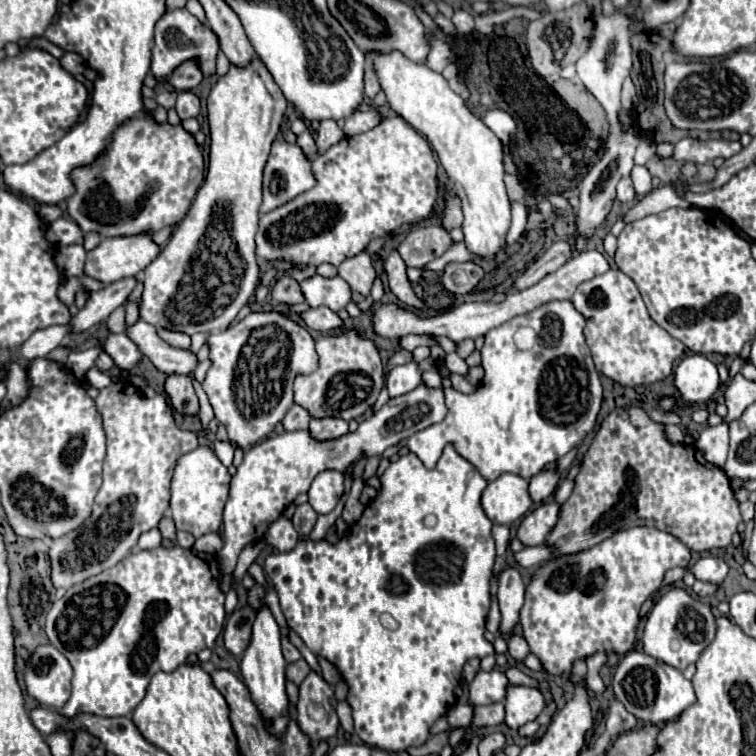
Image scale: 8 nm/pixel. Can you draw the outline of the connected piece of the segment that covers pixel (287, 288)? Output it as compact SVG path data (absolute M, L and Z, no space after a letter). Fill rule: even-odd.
M281 276L275 286L271 288L271 296L277 300L277 302L285 302L285 304L299 304L299 302L305 302L305 296L297 284L295 278L291 276ZM299 294L299 298L297 298Z

